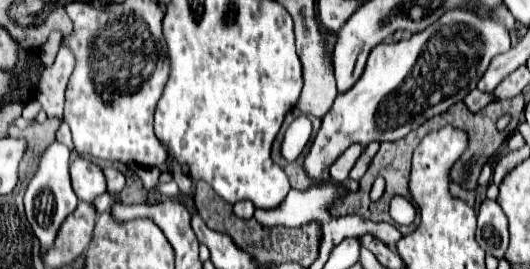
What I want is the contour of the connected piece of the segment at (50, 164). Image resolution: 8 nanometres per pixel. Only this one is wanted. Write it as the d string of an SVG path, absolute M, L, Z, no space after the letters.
M54 141L44 151L44 155L40 159L40 167L26 189L24 205L26 205L26 219L32 225L34 235L40 241L42 253L46 253L56 241L56 233L58 233L60 225L64 223L68 213L74 213L74 209L78 205L78 197L76 197L72 183L70 183L70 151L66 145Z

